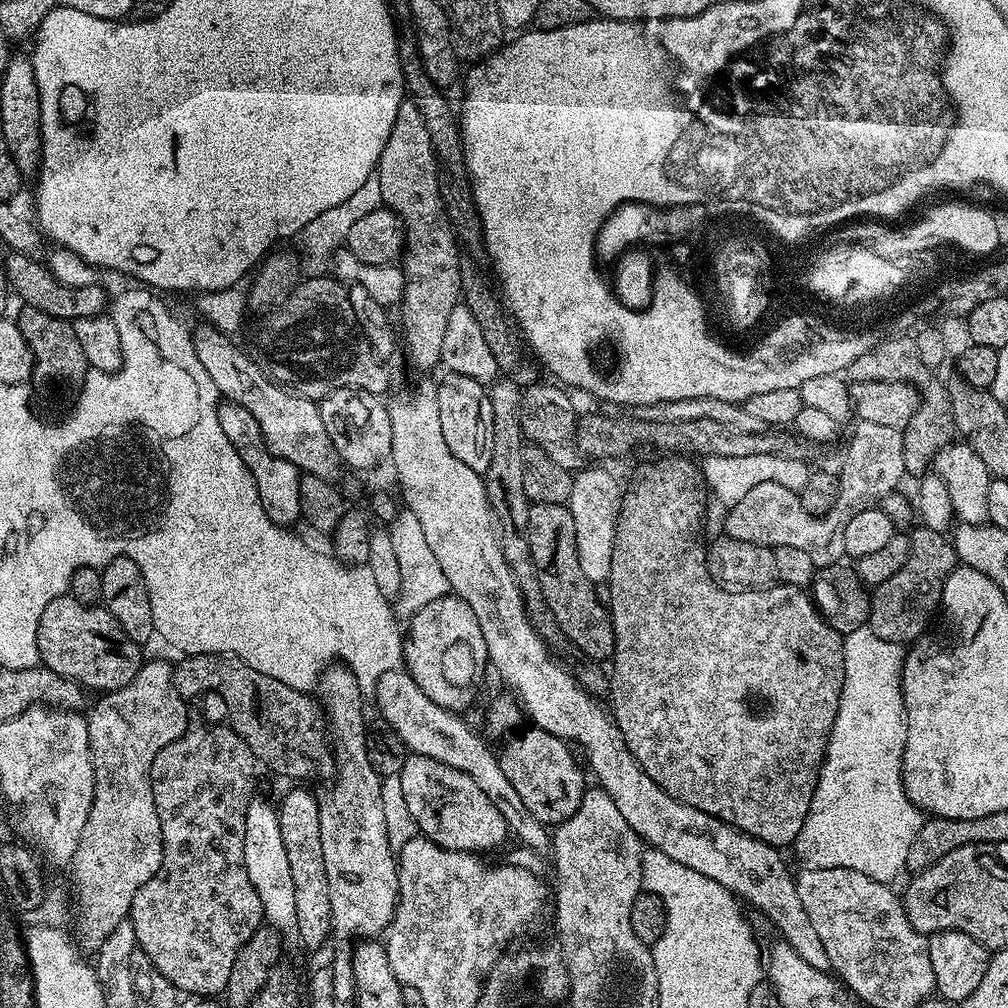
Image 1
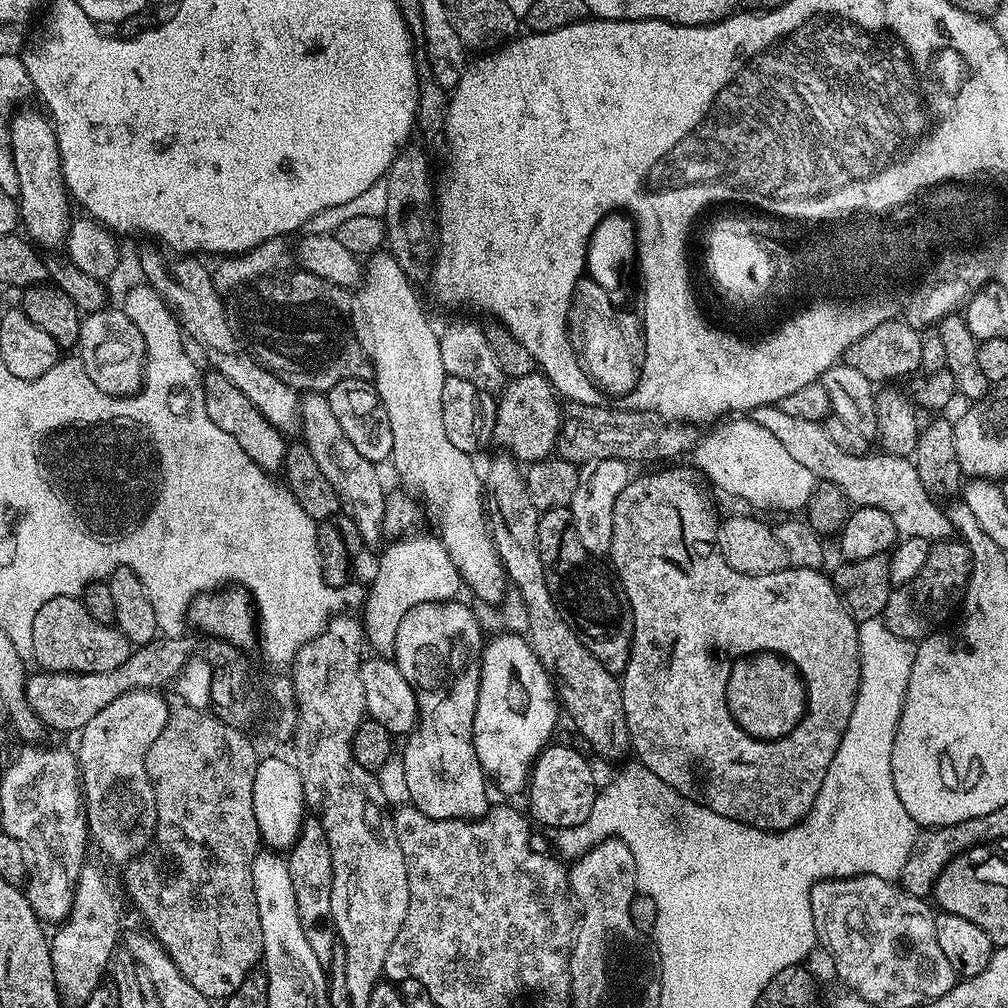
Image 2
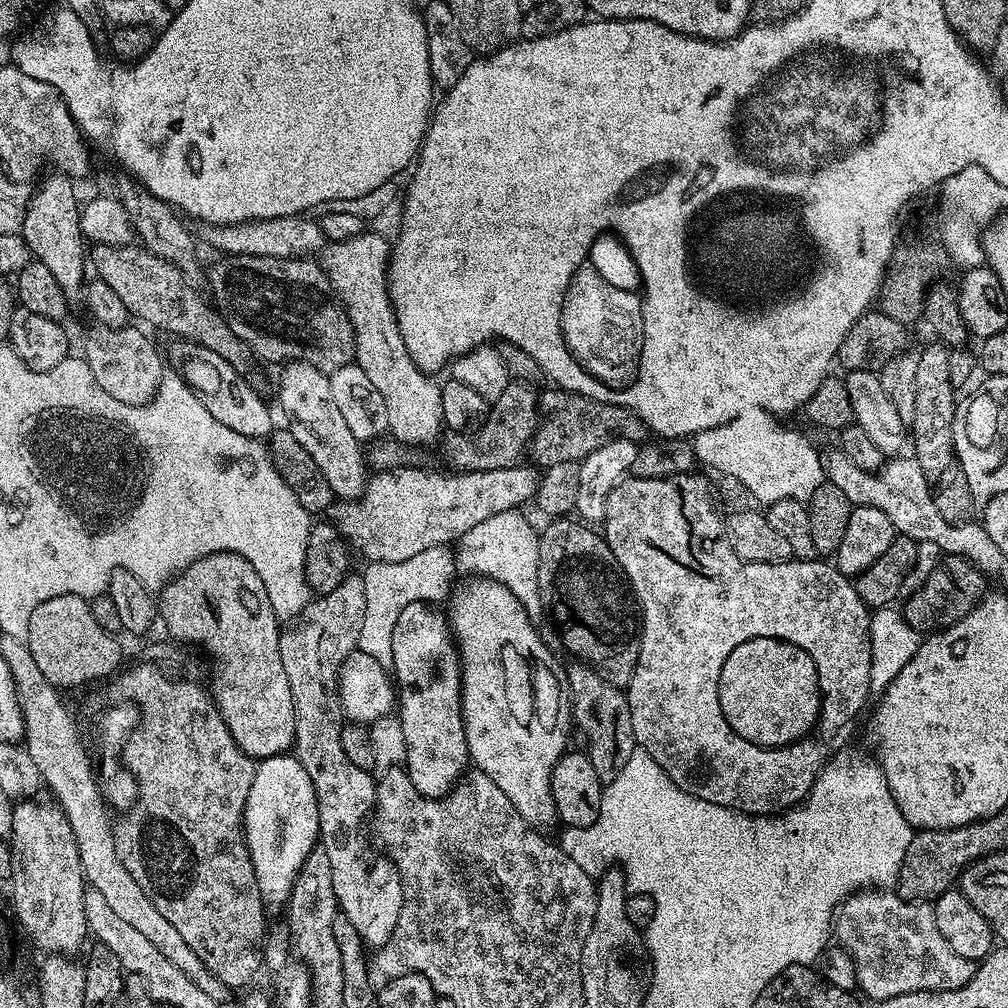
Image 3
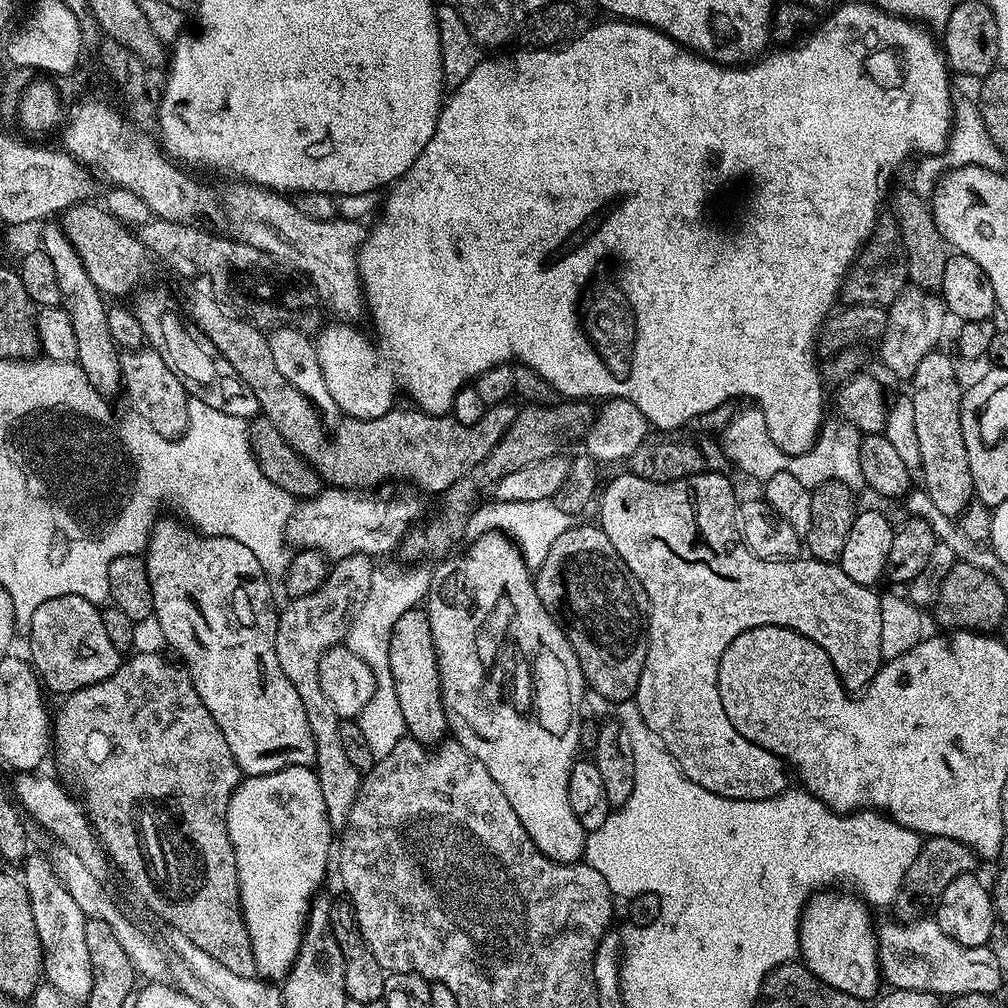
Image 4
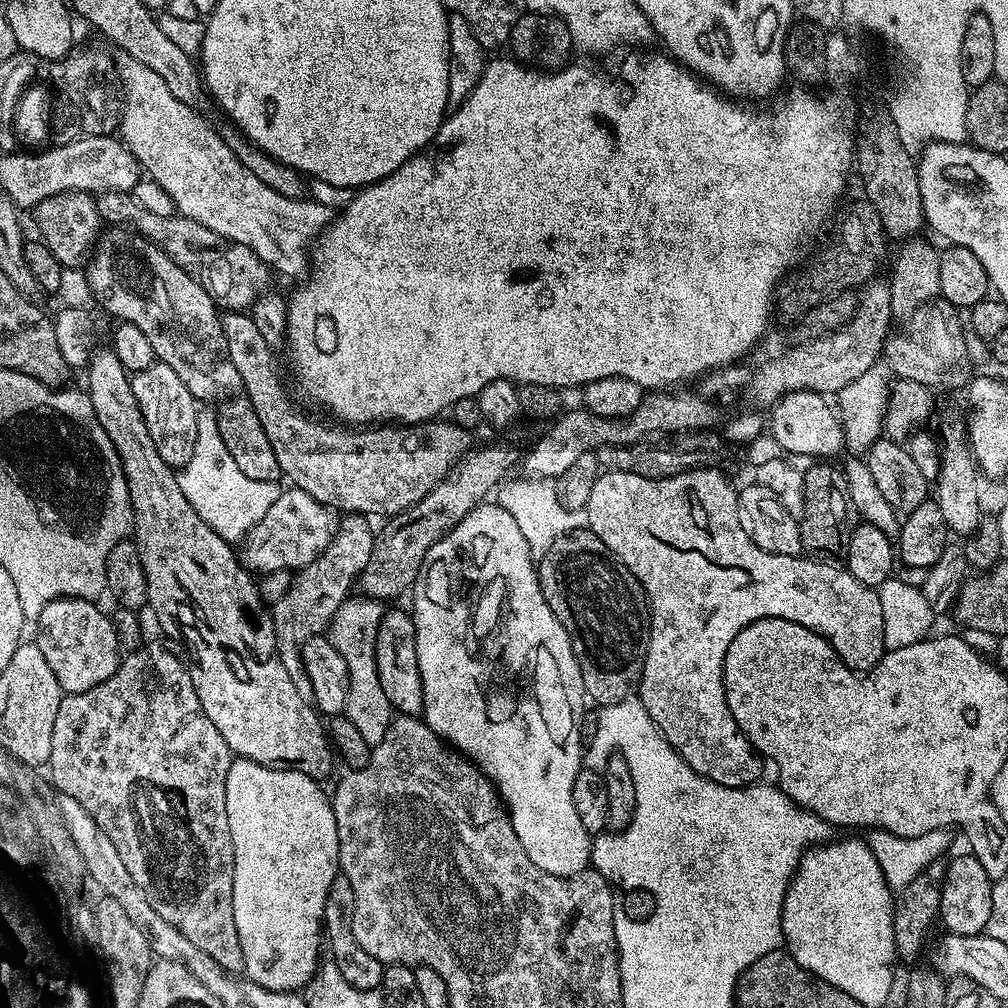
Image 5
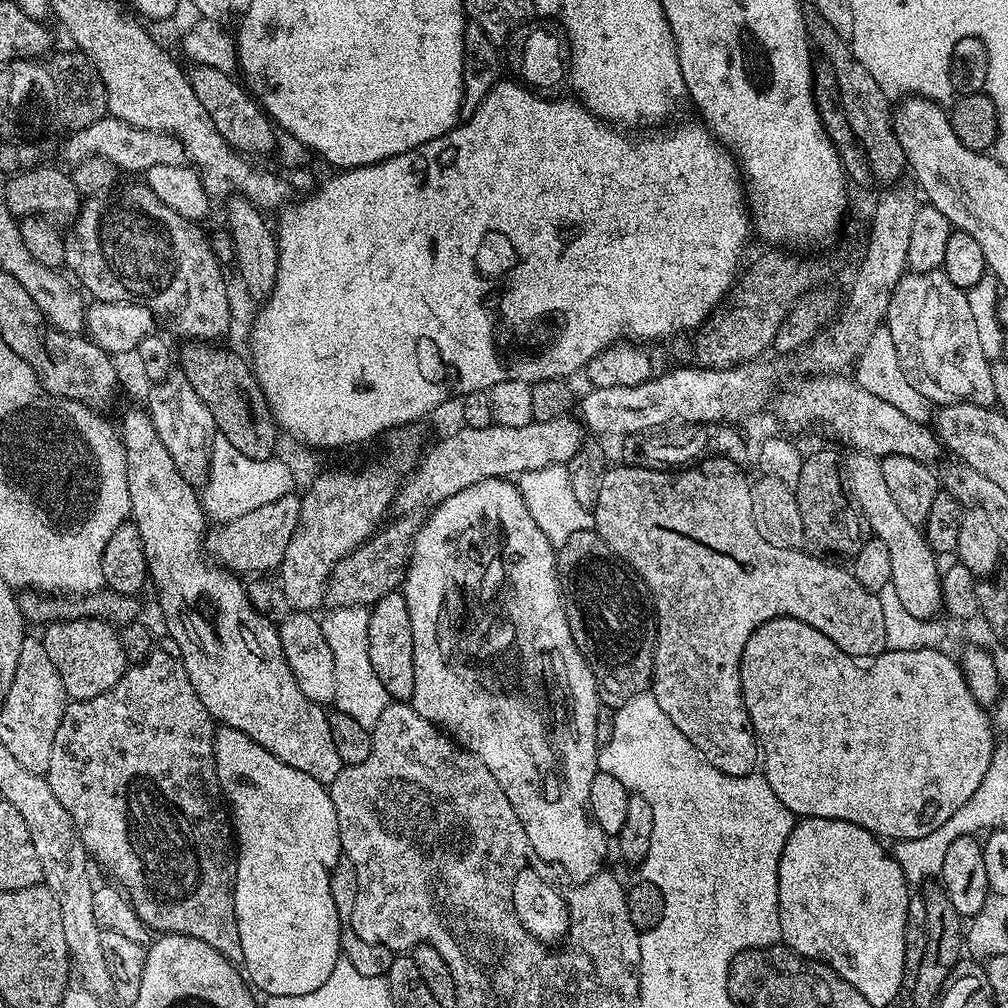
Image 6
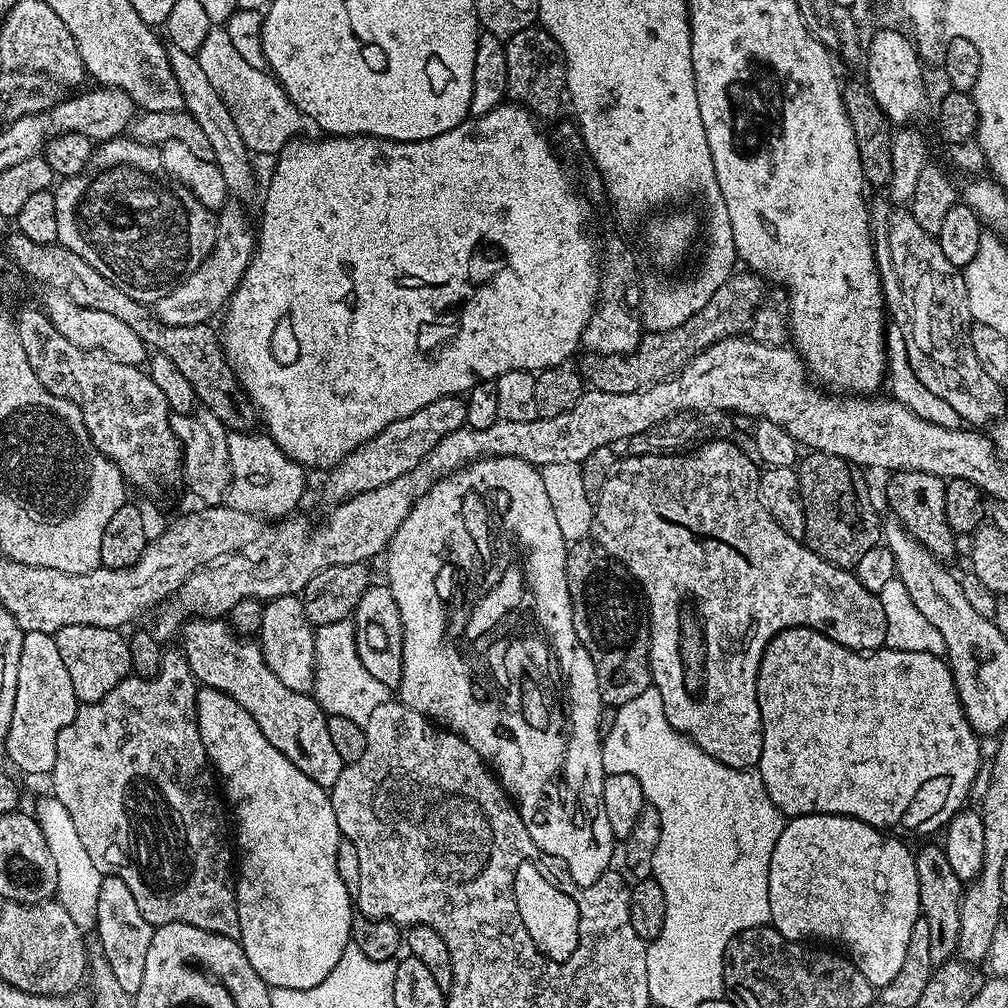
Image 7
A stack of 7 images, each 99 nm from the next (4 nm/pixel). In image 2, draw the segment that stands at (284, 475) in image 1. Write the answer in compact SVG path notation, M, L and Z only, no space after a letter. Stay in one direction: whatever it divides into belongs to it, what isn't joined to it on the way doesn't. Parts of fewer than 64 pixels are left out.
M215 370L209 373L209 376L207 373L203 377L204 401L206 410L218 430L230 434L230 438L234 438L234 442L238 442L238 446L242 446L242 450L246 450L246 454L250 454L250 458L254 458L254 462L258 462L258 466L265 472L279 473L284 466L285 433L266 422L266 418L262 418L262 414L250 402L250 398L246 398L246 394L242 394L242 390L238 390L238 386L230 382L230 378Z

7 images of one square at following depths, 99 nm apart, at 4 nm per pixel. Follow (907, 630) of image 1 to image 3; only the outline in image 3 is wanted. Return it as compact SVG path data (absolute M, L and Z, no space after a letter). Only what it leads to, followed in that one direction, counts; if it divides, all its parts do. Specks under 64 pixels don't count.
M945 555L939 566L926 578L920 588L911 593L908 605L903 605L904 617L922 634L940 631L949 624L957 624L970 610L974 610L980 599L986 594L986 577L968 560L960 556Z

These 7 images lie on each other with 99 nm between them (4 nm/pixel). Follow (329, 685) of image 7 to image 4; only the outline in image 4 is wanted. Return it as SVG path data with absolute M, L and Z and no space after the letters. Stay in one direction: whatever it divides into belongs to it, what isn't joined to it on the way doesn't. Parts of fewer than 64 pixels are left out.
M412 562L404 568L377 567L370 578L370 594L366 594L366 602L356 611L356 617L348 628L346 647L374 674L374 694L366 706L362 706L359 716L355 717L358 730L362 730L370 750L374 750L377 760L386 758L398 742L406 738L402 706L398 706L398 694L394 690L394 674L390 674L390 634L394 630L394 622L406 614L406 610L417 607L427 597L432 585L432 568L420 562Z

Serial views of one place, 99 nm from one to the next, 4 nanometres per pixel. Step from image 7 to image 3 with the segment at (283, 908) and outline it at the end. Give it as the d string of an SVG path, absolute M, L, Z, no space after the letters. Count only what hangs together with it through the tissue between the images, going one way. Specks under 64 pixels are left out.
M295 755L271 756L259 761L246 798L242 827L265 905L287 905L294 878L298 878L302 862L306 862L320 839L314 782L310 782L310 774L306 774L302 762Z

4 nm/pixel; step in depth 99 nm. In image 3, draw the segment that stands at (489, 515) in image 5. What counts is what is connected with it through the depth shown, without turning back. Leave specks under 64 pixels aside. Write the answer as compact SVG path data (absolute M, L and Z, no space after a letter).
M468 578L463 581L465 584L457 583L450 593L450 599L446 604L446 615L448 617L448 627L452 630L452 639L456 642L456 651L460 653L460 701L462 702L462 718L464 719L464 729L466 730L466 746L471 763L479 771L490 778L490 782L498 785L498 790L514 802L514 810L522 814L522 818L532 828L537 830L548 830L553 823L557 823L558 817L554 798L552 797L552 771L554 766L564 757L568 744L568 727L573 727L572 702L568 694L568 685L562 675L562 664L556 661L554 653L548 649L546 641L540 637L537 625L526 614L522 602L514 598L514 594L506 586L502 586L497 580L487 578Z

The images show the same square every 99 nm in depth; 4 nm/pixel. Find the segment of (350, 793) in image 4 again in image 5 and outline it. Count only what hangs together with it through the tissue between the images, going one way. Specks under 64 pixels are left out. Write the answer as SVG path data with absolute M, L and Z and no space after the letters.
M352 514L348 517L350 518L345 524L343 521L339 525L336 537L332 540L331 546L327 548L322 556L316 557L314 562L310 562L305 568L299 569L295 573L292 588L286 590L286 594L282 594L279 602L271 605L270 608L274 630L276 631L276 646L280 650L282 664L286 666L286 672L290 674L290 678L294 678L294 686L298 686L301 694L307 697L311 697L312 687L310 686L310 678L304 672L304 663L300 657L300 649L303 648L304 643L310 638L329 631L332 619L338 614L342 602L346 602L348 597L353 595L360 575L366 570L366 566L370 562L372 551L376 545L377 533L375 531L372 532L371 526L364 521L367 519L360 514Z

